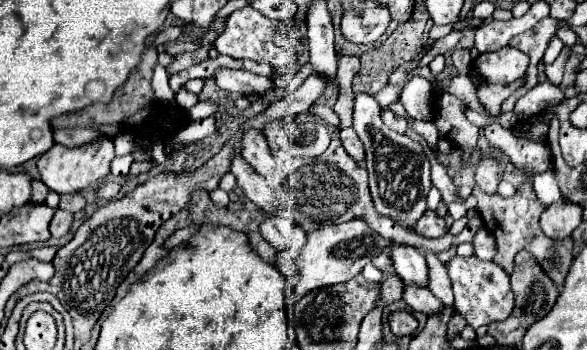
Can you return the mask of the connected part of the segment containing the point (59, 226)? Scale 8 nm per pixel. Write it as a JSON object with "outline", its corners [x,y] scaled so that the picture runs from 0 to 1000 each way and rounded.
{"outline":[[[95,600],[92,623],[85,634],[85,669],[92,680],[106,680],[119,657],[119,640],[123,640],[123,611],[119,606],[106,606],[106,600]]]}

